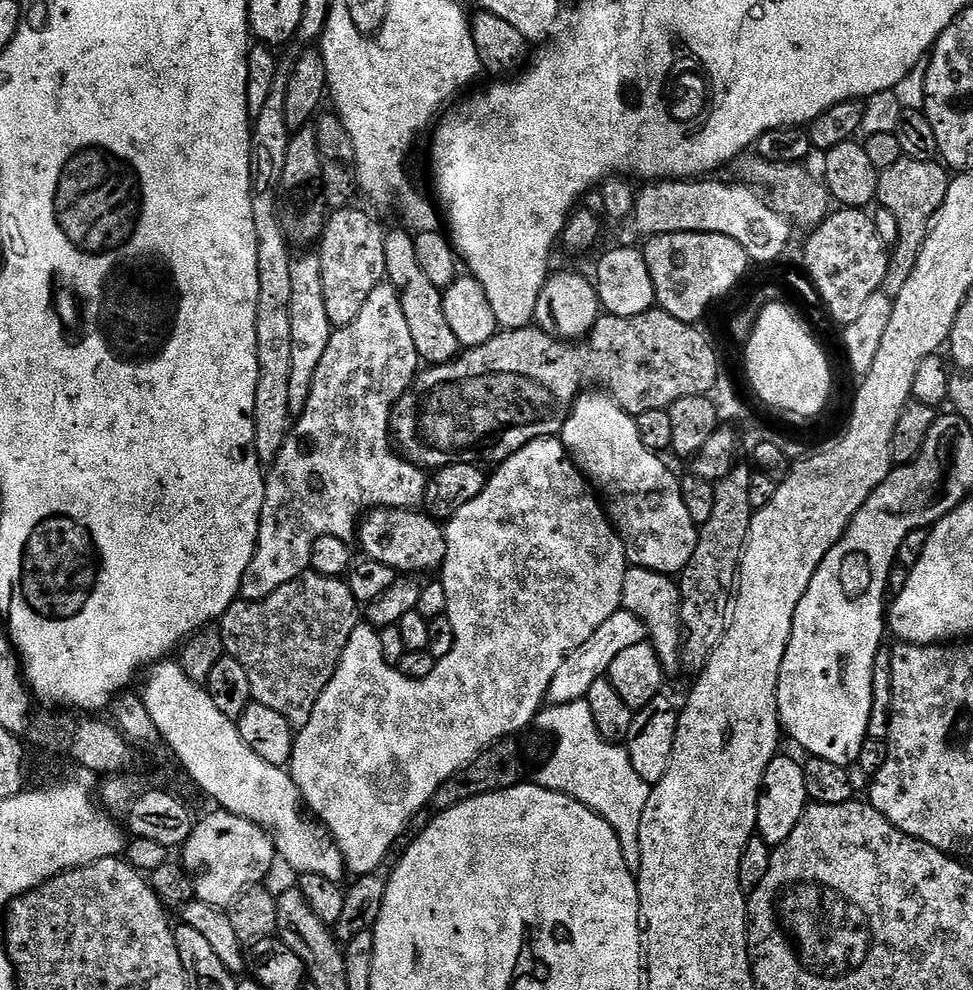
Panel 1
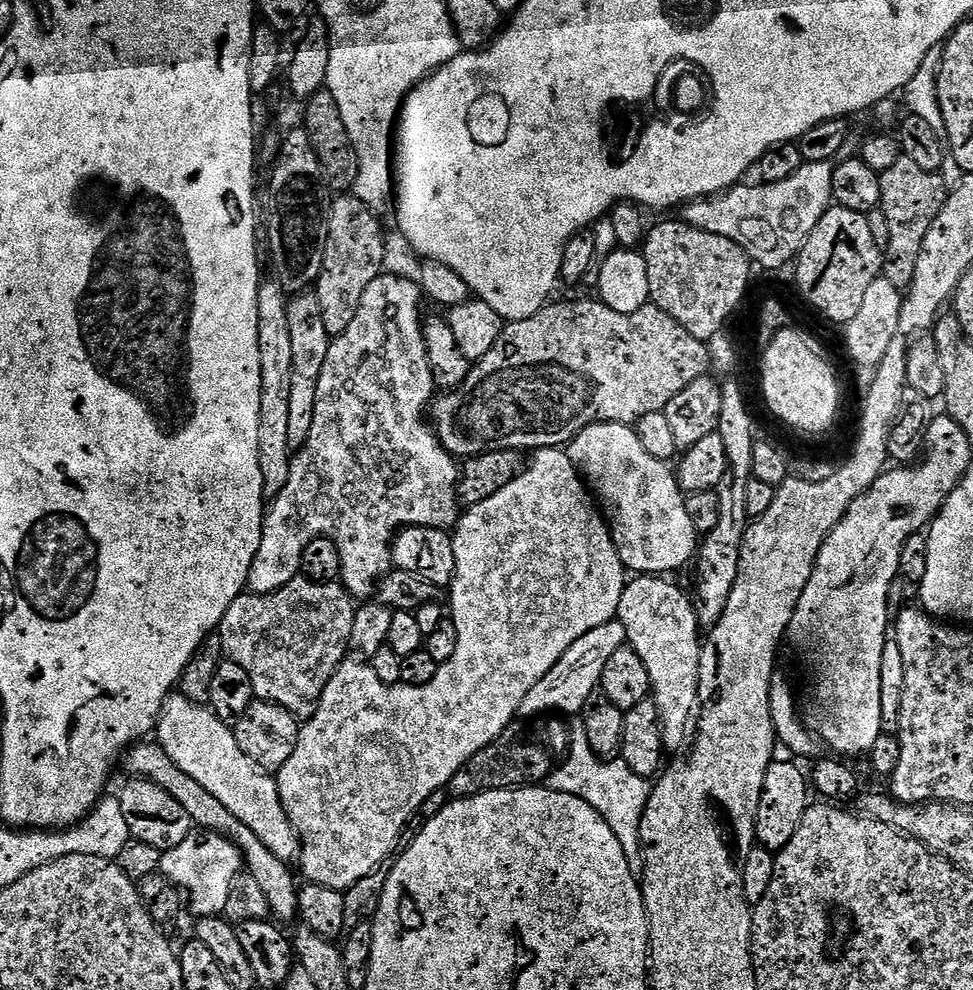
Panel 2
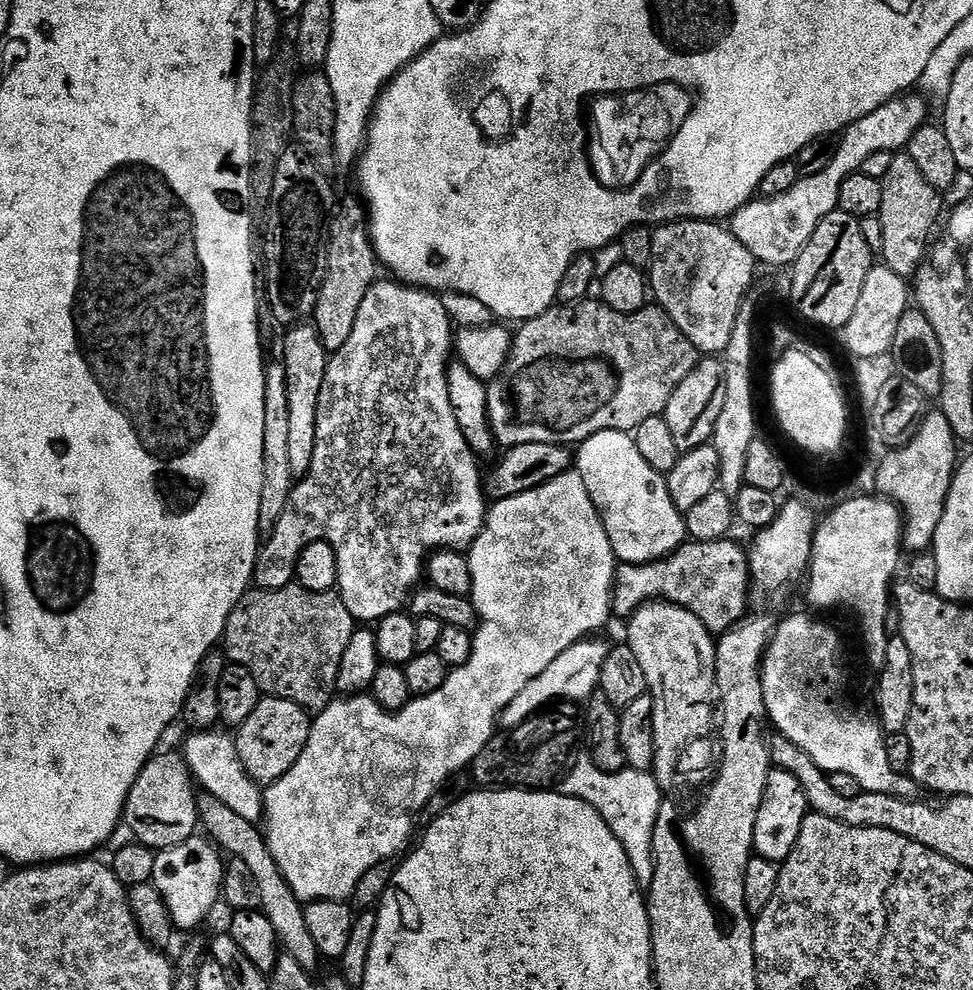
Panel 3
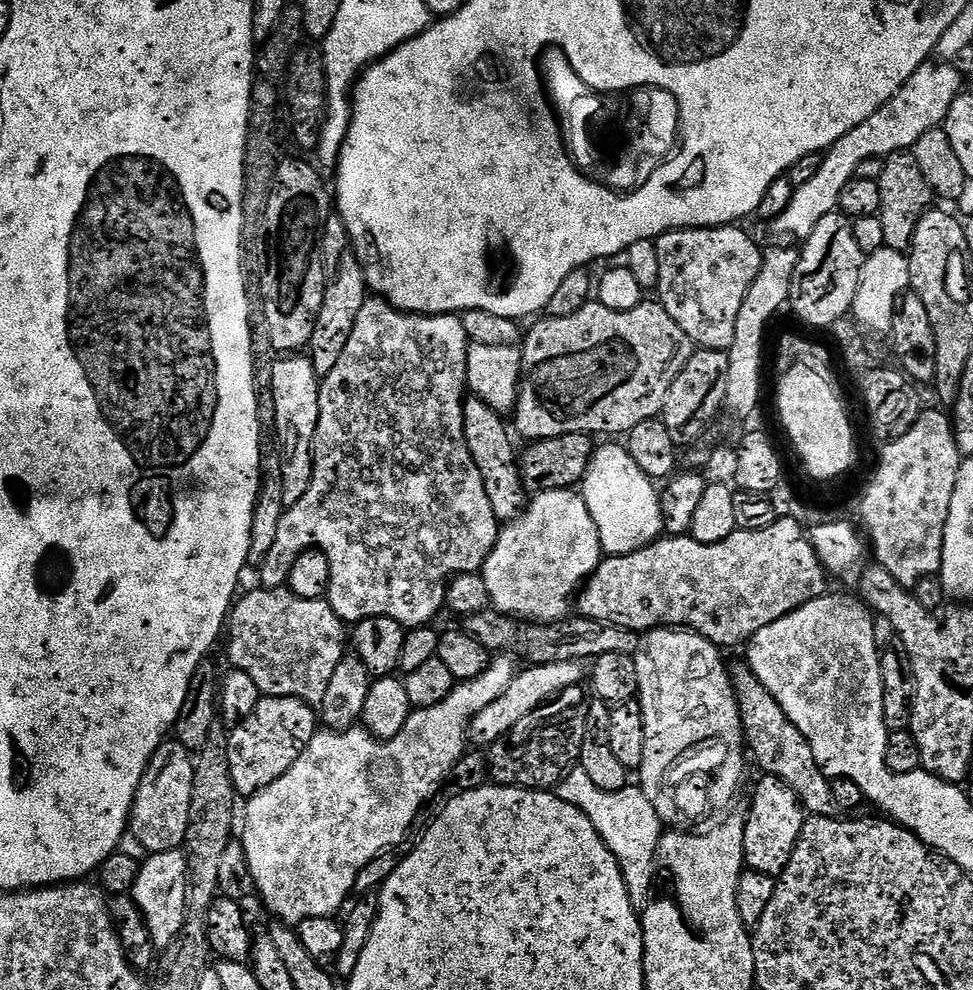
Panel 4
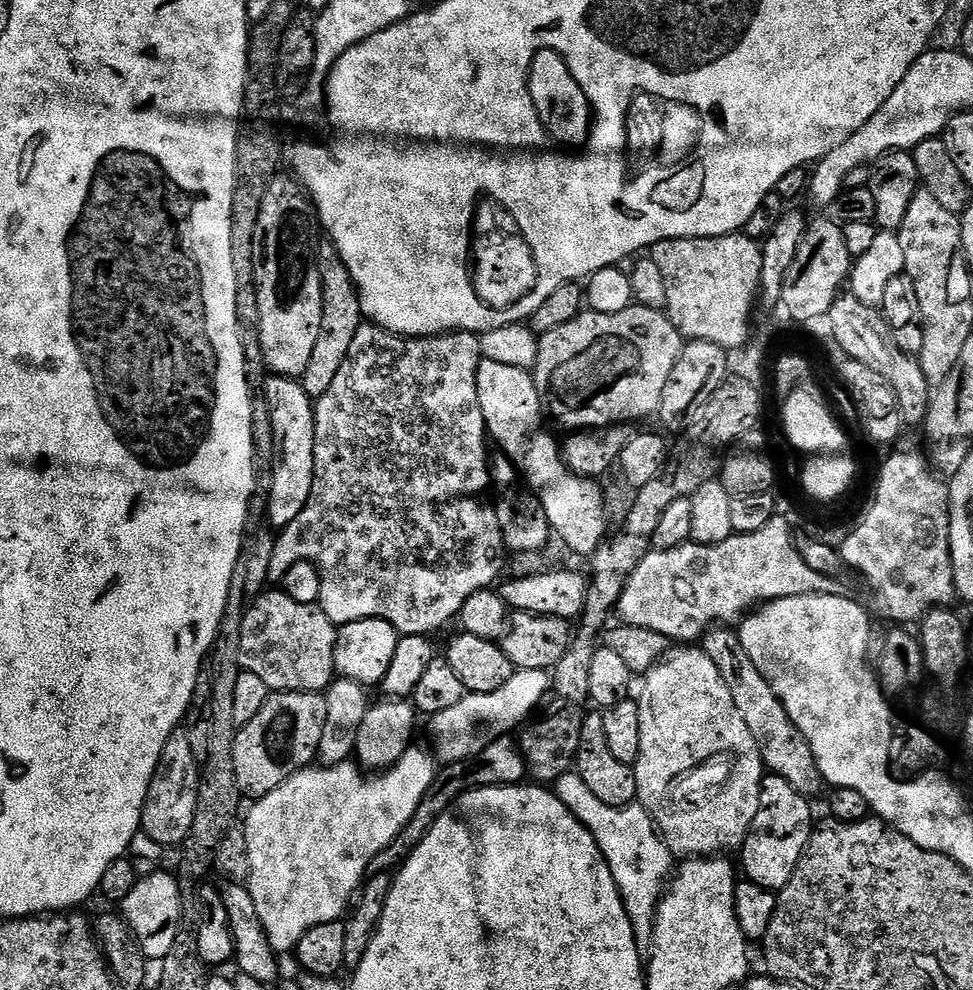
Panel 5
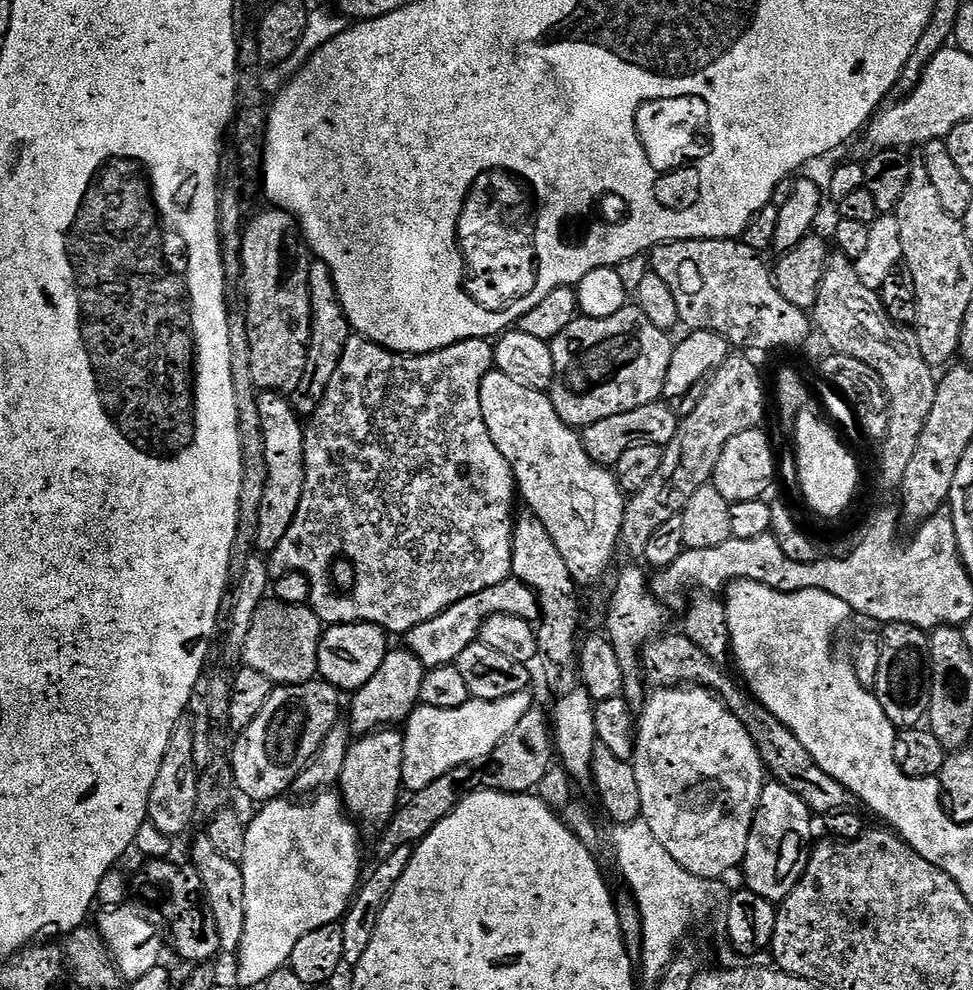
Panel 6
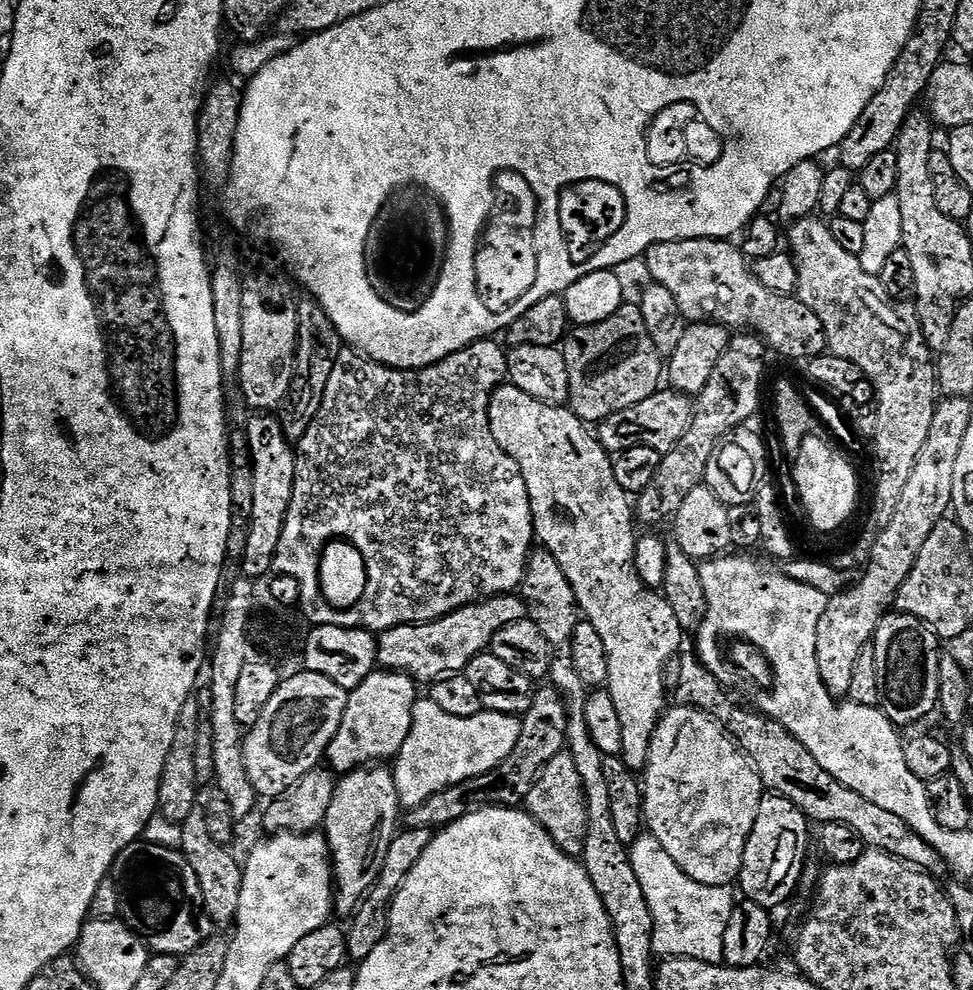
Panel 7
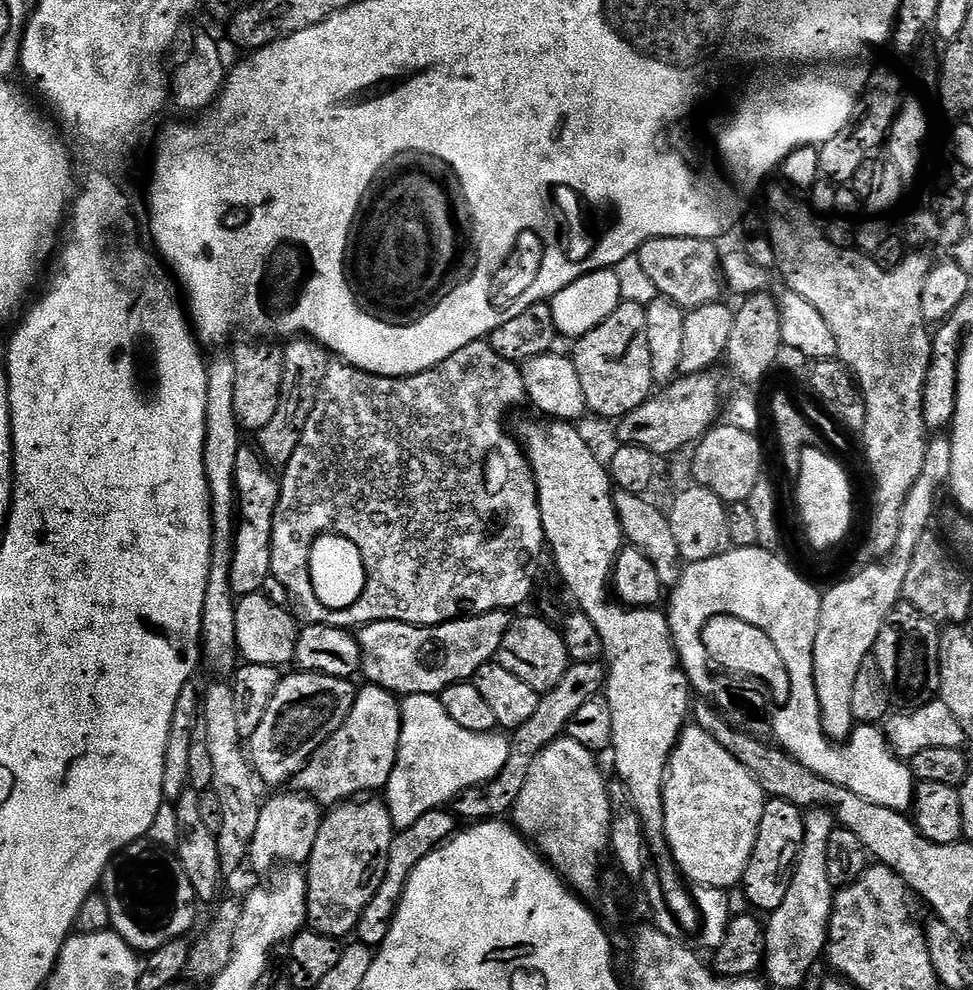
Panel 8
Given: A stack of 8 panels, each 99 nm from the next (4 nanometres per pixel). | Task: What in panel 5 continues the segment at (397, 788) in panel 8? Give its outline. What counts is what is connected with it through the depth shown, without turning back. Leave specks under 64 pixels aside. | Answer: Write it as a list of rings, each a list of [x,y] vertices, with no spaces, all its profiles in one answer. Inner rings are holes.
[[[526,669],[515,672],[510,682],[506,682],[506,686],[501,686],[499,690],[490,694],[465,694],[458,706],[450,706],[450,710],[442,710],[437,716],[431,717],[432,744],[436,747],[437,756],[435,759],[444,764],[452,764],[456,760],[471,761],[499,736],[507,736],[513,730],[519,729],[540,707],[549,692],[549,673],[538,669]]]

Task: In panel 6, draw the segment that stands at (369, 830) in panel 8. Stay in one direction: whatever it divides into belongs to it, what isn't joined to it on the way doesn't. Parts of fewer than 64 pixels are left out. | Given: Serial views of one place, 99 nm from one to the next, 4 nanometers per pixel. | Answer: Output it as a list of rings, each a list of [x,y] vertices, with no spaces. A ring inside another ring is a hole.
[[[395,727],[382,728],[379,732],[372,732],[369,736],[353,739],[350,750],[346,754],[346,763],[342,765],[342,774],[338,791],[340,799],[344,802],[344,811],[361,829],[376,828],[383,830],[388,825],[390,818],[402,803],[402,758],[404,757],[404,734]]]

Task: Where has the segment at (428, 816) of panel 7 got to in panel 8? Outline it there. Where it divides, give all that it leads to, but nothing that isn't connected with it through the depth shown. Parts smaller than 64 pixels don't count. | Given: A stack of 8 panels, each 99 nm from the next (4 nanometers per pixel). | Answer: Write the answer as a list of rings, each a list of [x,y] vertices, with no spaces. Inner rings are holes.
[[[600,662],[569,663],[566,674],[554,690],[543,693],[534,715],[522,726],[518,726],[510,736],[508,761],[502,766],[494,779],[489,780],[483,787],[468,788],[454,801],[454,812],[461,821],[483,822],[485,820],[498,820],[507,817],[513,806],[518,802],[518,794],[522,794],[522,786],[526,786],[526,777],[530,774],[530,766],[534,766],[534,758],[550,746],[550,742],[561,739],[568,731],[568,723],[574,714],[590,698],[601,695],[606,688],[606,668]]]

